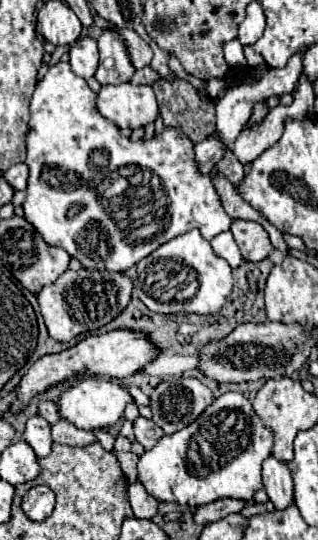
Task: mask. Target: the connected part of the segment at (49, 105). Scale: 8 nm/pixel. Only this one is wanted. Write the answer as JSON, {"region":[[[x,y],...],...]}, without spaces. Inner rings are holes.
{"region":[[[58,61],[38,83],[30,101],[30,135],[26,143],[26,165],[30,167],[26,189],[28,197],[24,203],[26,219],[34,225],[34,229],[44,237],[48,245],[60,245],[70,253],[70,257],[80,259],[86,269],[126,271],[140,259],[156,251],[162,243],[188,233],[190,229],[200,229],[202,237],[210,241],[214,235],[228,231],[232,225],[232,219],[226,215],[212,185],[212,177],[200,175],[194,163],[194,143],[190,139],[186,139],[174,127],[166,127],[160,137],[154,137],[146,143],[132,143],[128,137],[122,137],[118,133],[118,127],[98,113],[96,93],[82,77],[72,73],[68,63]],[[94,151],[102,151],[104,155],[108,155],[106,169],[90,161],[90,155]],[[134,177],[138,177],[138,185],[132,185]]]}

